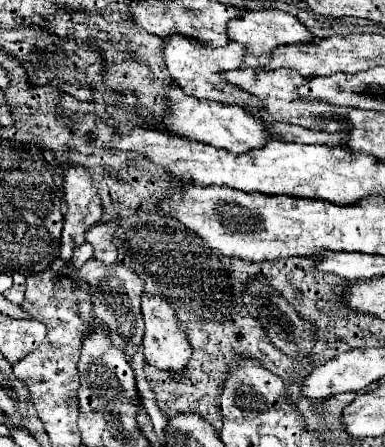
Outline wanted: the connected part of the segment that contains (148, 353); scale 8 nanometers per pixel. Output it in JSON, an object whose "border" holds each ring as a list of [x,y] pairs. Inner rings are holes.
{"border":[[[144,291],[142,293],[142,317],[144,317],[144,337],[142,337],[144,361],[156,369],[170,371],[174,379],[182,379],[182,373],[192,355],[192,347],[176,313],[172,313],[172,305],[164,297]]]}

